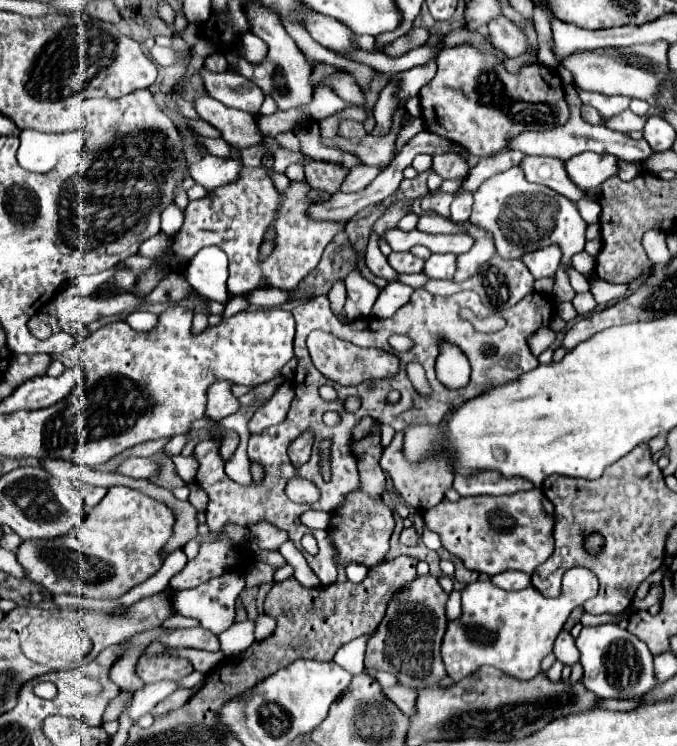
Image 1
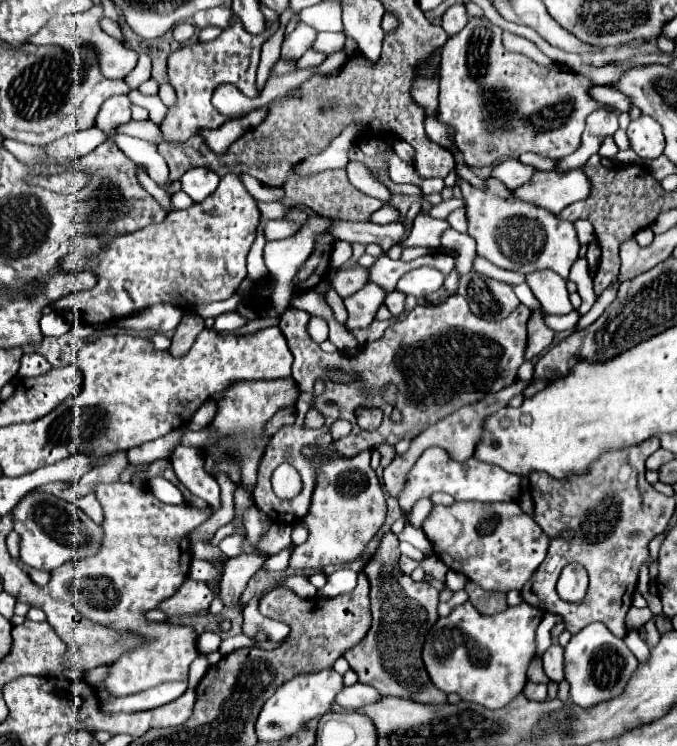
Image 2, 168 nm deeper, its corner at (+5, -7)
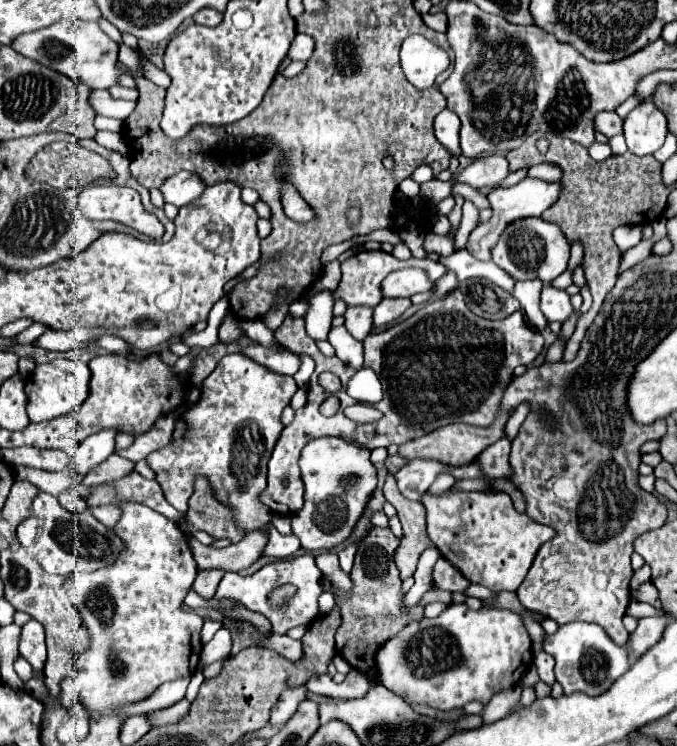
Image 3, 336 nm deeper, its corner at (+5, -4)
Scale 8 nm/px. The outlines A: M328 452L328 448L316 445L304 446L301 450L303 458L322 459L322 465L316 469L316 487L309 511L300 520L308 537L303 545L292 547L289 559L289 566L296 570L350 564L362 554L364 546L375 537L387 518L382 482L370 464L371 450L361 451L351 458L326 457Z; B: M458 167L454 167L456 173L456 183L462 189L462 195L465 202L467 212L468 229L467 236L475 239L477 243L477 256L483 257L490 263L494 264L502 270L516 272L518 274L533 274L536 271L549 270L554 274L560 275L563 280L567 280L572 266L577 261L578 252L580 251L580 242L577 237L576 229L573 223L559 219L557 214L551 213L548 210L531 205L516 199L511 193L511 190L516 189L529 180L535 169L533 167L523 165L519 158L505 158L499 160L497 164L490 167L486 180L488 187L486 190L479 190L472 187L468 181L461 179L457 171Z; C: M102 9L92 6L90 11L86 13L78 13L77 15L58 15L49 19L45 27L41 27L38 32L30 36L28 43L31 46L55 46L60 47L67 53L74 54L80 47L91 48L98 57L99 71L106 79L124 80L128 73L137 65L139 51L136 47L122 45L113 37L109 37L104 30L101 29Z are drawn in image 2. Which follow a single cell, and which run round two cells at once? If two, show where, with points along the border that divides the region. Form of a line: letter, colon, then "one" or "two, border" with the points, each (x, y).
A: one
B: two, border (487, 177), (493, 177), (511, 189)
C: one

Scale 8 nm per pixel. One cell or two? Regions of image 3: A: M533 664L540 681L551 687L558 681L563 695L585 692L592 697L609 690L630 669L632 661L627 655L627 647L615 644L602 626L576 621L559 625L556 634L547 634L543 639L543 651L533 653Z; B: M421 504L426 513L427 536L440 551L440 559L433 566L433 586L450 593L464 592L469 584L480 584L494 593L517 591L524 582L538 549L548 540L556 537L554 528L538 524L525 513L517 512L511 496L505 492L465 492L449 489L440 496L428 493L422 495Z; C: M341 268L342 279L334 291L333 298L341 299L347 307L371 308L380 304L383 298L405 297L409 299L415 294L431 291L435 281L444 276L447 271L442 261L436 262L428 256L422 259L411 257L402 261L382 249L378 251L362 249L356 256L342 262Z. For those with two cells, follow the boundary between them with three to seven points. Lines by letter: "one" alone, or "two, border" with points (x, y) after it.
A: two, border (543, 651), (545, 650), (553, 657), (554, 677), (556, 680)
B: two, border (441, 557), (449, 561), (471, 582)
C: two, border (434, 282), (418, 267), (408, 266), (395, 269), (381, 282), (383, 297)

